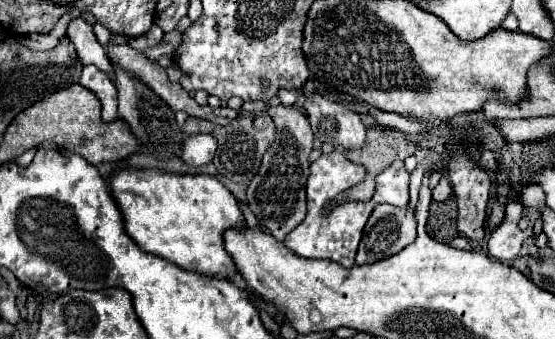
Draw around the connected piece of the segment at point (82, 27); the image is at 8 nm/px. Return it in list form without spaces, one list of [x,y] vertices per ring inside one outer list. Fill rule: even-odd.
[[[75,18],[71,20],[71,24],[67,26],[67,38],[75,44],[75,50],[77,50],[77,56],[81,60],[83,66],[97,66],[101,72],[105,72],[111,80],[115,78],[115,70],[107,58],[107,52],[105,48],[99,44],[99,40],[95,38],[93,30],[91,30],[91,24],[87,24],[85,20],[81,18]]]

